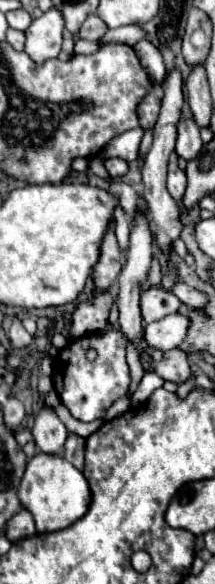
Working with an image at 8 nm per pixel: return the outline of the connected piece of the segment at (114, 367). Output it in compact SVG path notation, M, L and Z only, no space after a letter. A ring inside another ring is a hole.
M110 324L106 330L82 336L68 342L60 354L54 358L54 390L58 392L62 404L70 410L76 420L92 422L104 418L106 410L122 396L126 396L130 386L130 370L126 364L126 338L122 332L114 332ZM96 350L96 358L88 360L86 352Z

